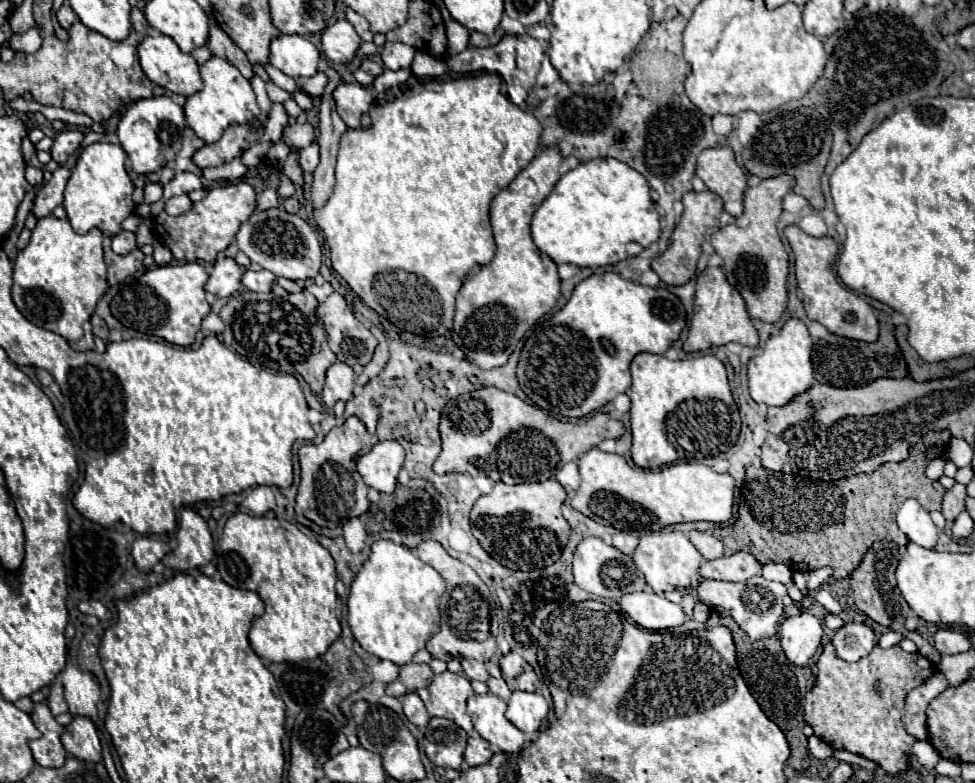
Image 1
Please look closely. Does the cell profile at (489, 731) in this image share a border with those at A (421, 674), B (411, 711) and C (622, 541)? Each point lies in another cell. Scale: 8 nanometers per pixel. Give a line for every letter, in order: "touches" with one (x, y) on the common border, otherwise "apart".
A: apart
B: apart
C: apart

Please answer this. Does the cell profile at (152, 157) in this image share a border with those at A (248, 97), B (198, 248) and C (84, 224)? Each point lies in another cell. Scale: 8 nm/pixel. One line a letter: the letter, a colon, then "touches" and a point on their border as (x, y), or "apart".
A: touches (185, 115)
B: apart
C: touches (124, 151)

